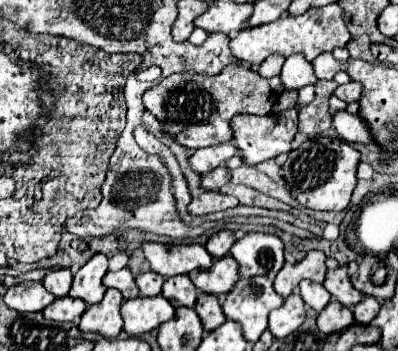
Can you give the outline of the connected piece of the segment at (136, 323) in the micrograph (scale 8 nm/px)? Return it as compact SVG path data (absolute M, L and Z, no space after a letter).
M137 297L127 299L121 305L121 317L123 317L123 331L127 335L143 335L153 329L157 329L167 319L173 319L173 305L163 297Z

